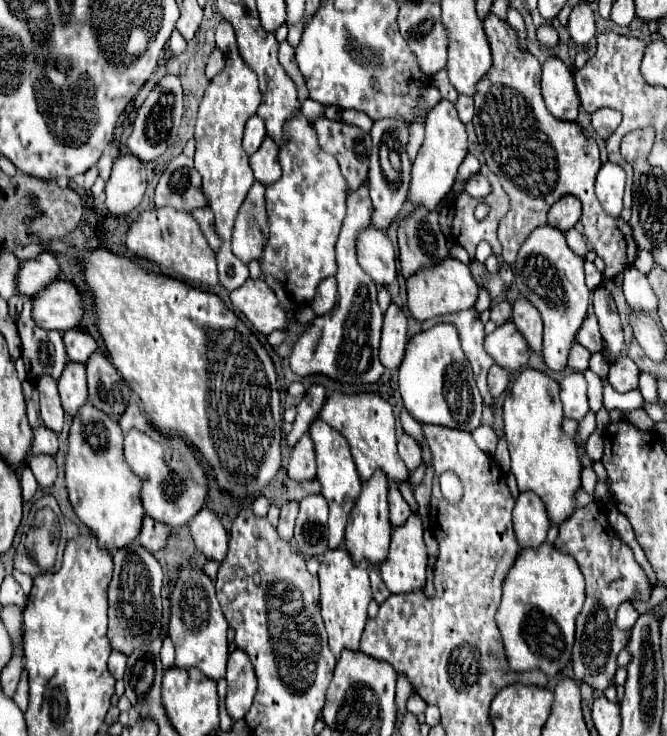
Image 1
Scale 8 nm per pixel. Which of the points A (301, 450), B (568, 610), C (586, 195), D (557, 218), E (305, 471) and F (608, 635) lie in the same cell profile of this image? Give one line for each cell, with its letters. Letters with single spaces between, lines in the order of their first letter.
A E
B
C
D
F

